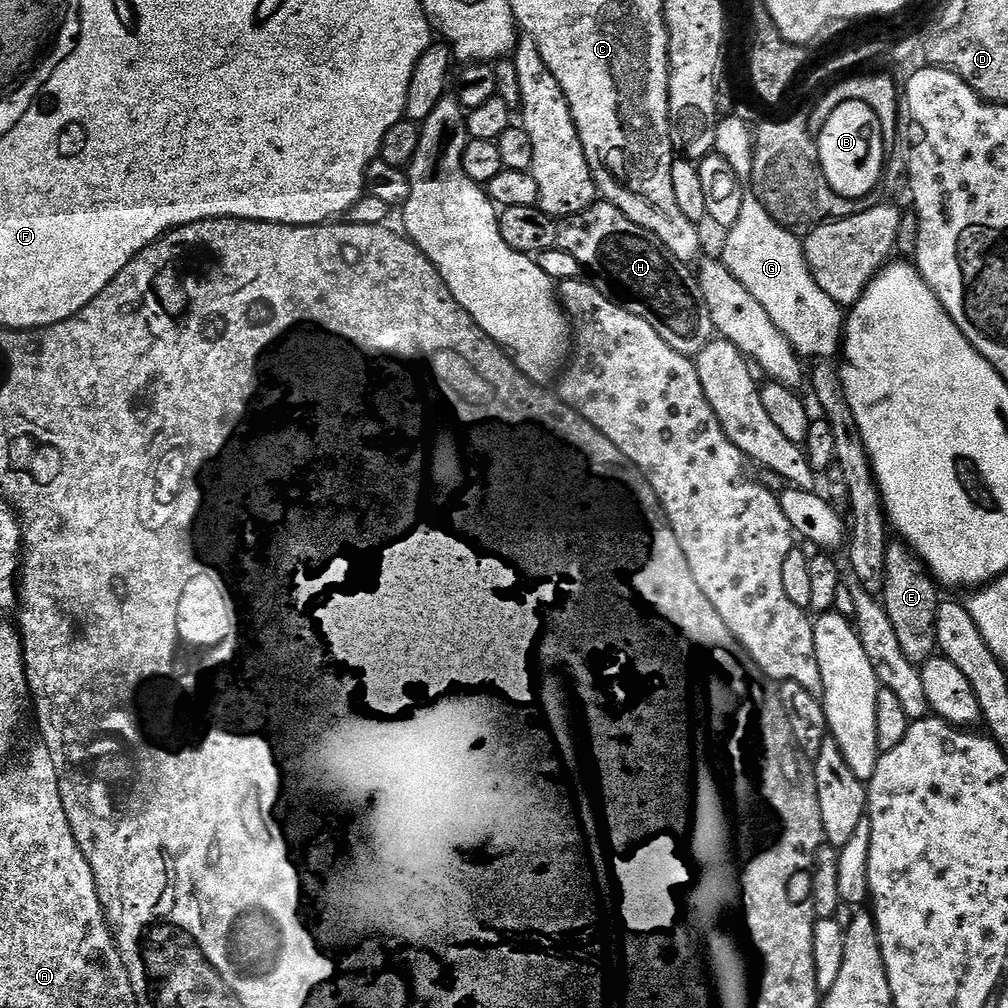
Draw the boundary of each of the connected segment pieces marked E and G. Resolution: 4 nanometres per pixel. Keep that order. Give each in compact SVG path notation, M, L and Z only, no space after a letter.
M903 542L889 543L886 550L886 578L882 605L893 623L903 654L916 666L923 665L934 656L936 647L936 612L942 597L936 593L937 581L923 560Z
M755 194L745 195L742 214L727 236L723 264L742 286L746 286L746 290L750 290L750 294L754 294L754 298L758 298L790 346L794 346L796 355L801 358L831 357L828 355L835 348L837 351L844 339L846 312L830 298L830 294L826 294L826 290L822 290L822 286L818 286L818 282L814 282L814 274L804 257L801 237L774 222Z

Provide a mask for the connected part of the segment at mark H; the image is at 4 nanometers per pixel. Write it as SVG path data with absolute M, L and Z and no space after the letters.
M597 202L561 223L559 229L556 247L566 250L566 254L574 254L603 296L609 296L618 306L630 310L630 314L638 314L638 318L650 322L674 350L695 358L714 339L710 310L697 273L674 258L650 230L642 230L642 226L630 222L618 206Z

